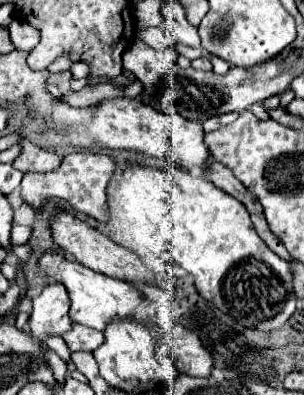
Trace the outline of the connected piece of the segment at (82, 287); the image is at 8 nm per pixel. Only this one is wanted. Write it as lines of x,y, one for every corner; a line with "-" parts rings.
45,251
39,257
39,271
53,283
61,283
67,289
67,295
71,299
69,319
73,323
81,323
85,327
101,331
107,319
135,317
137,321
145,321
155,315
155,307
149,301
145,301
131,283
95,273
77,261
69,261
63,251

